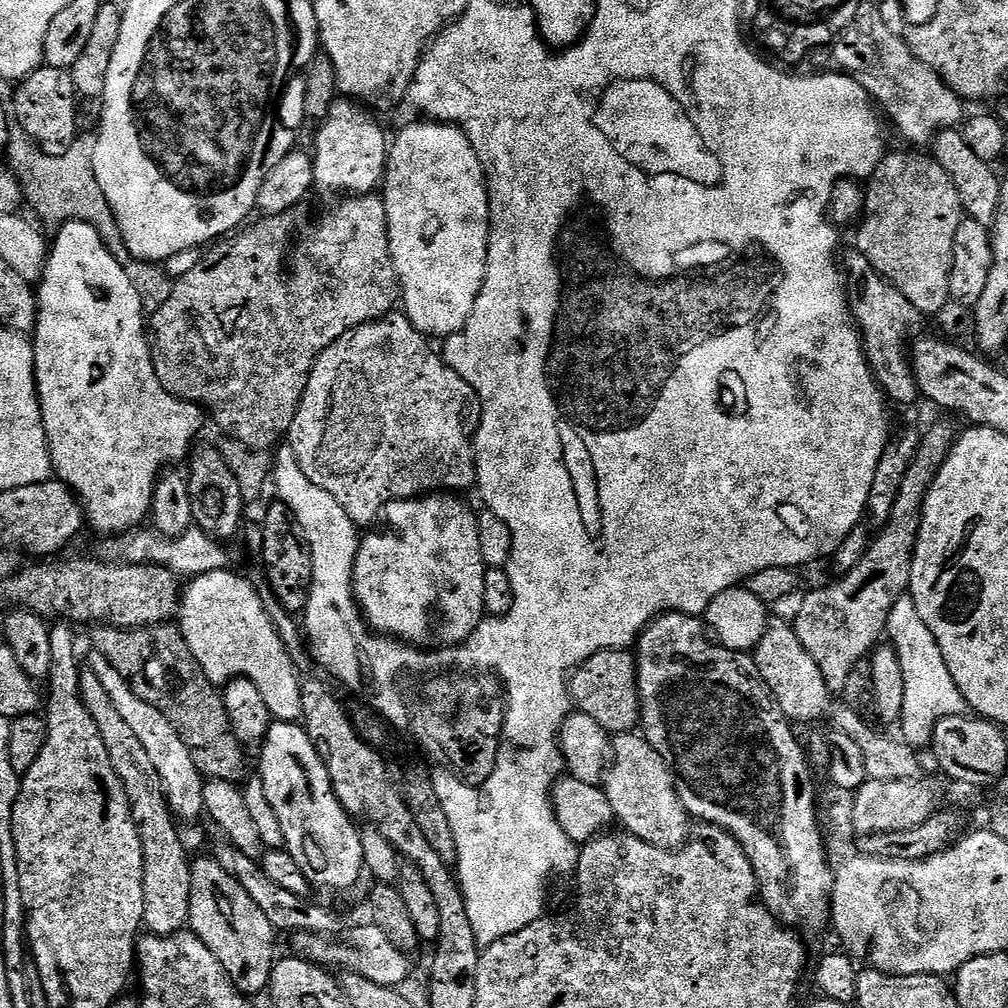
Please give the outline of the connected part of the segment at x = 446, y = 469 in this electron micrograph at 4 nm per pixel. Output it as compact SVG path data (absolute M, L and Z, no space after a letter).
M389 314L382 320L373 320L355 328L338 342L334 342L317 358L316 365L308 375L308 385L304 391L302 402L296 411L294 422L290 426L286 440L298 458L298 466L302 466L302 474L314 482L314 486L322 486L326 494L334 494L338 506L346 510L346 514L357 526L372 524L376 515L387 509L391 500L415 500L429 494L464 494L467 488L476 488L476 450L470 439L470 432L464 429L464 420L460 417L460 396L469 395L468 384L454 371L439 351L431 348L429 337L422 335L403 314Z

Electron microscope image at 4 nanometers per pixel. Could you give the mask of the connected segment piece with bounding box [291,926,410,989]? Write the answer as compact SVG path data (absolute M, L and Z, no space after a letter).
M375 926L367 927L368 928L362 929L349 944L339 944L339 939L329 938L327 936L315 936L312 932L297 932L291 937L291 951L295 953L295 955L313 961L321 966L333 966L332 964L337 964L338 967L344 968L340 970L357 972L362 978L370 978L370 982L378 982L378 986L399 989L401 987L400 983L408 976L409 953L403 952L398 946L394 946L394 942L390 942L390 938L388 938L380 928Z

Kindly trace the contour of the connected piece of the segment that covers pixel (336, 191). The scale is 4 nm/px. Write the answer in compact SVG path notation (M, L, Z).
M337 98L332 103L328 119L319 125L320 133L316 136L312 165L317 193L320 191L324 196L340 198L345 194L372 194L377 191L388 166L390 140L384 137L375 118L369 109L347 98Z

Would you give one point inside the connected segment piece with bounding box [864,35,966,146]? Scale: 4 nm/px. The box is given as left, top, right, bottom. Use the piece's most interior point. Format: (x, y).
(920, 104)

